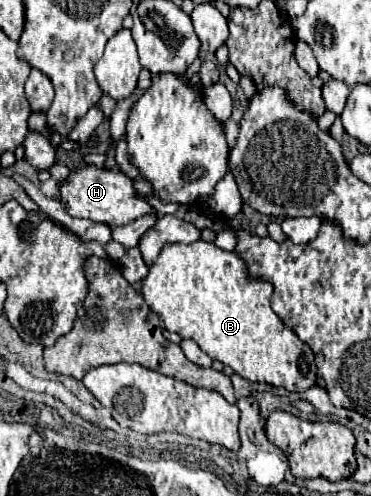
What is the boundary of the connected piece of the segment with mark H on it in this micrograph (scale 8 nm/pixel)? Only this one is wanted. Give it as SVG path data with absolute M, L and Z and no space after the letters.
M83 164L75 170L71 170L69 180L59 184L59 200L65 208L65 212L73 218L87 218L93 222L103 222L109 228L117 228L123 224L129 224L143 214L153 212L153 208L137 198L137 192L133 190L131 178L127 178L123 172L97 168L95 164Z

